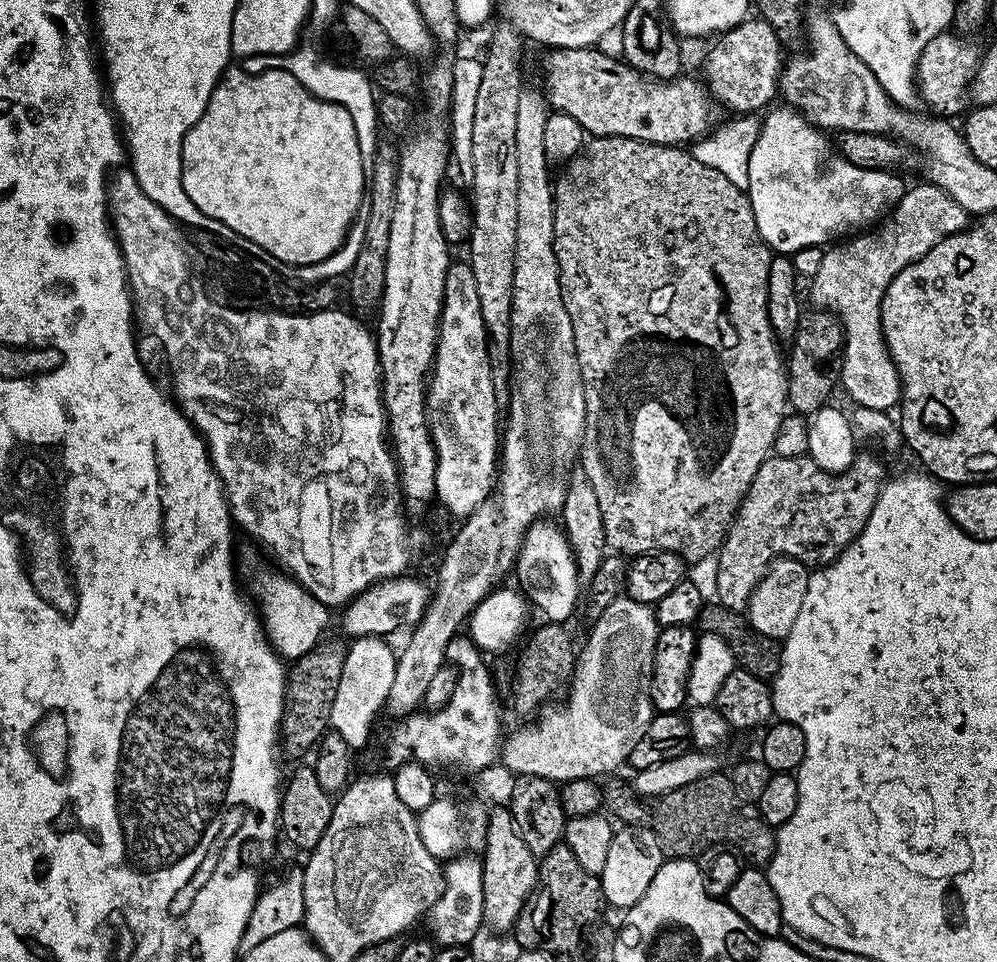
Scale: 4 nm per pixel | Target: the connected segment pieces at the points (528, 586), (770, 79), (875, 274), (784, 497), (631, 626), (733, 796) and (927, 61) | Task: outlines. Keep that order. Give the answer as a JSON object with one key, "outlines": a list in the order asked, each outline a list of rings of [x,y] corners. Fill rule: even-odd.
{"outlines":[[[[536,521],[528,528],[520,546],[520,552],[514,565],[514,576],[527,592],[529,601],[545,615],[549,623],[567,623],[573,614],[580,590],[576,560],[571,546],[563,531],[548,524],[549,521]]],[[[745,18],[735,28],[729,28],[715,41],[716,45],[708,52],[708,61],[704,64],[702,79],[708,85],[708,91],[712,93],[712,99],[717,105],[733,108],[736,114],[756,114],[767,109],[777,99],[780,70],[782,67],[782,45],[772,29],[764,19]]],[[[921,182],[917,188],[909,187],[905,191],[904,197],[896,203],[896,207],[879,226],[863,234],[853,235],[825,251],[821,266],[816,276],[812,277],[810,300],[816,303],[813,305],[821,309],[834,312],[840,320],[840,325],[844,327],[844,355],[840,361],[839,383],[842,388],[844,384],[849,398],[853,400],[853,405],[885,413],[899,405],[900,375],[896,369],[896,363],[890,358],[882,334],[882,322],[880,321],[882,298],[890,282],[902,270],[906,270],[906,266],[910,266],[915,260],[921,260],[932,247],[942,242],[947,236],[965,231],[969,224],[970,213],[962,206],[958,206],[954,198],[950,198],[947,192],[943,192],[938,186]]],[[[775,454],[769,456],[758,468],[747,494],[742,497],[728,534],[715,557],[716,600],[719,606],[739,614],[747,613],[752,591],[771,567],[771,562],[780,557],[800,560],[805,566],[832,563],[860,537],[860,531],[866,526],[878,502],[885,480],[883,466],[872,456],[857,455],[848,469],[835,474],[818,467],[807,454],[798,458],[782,458]]],[[[619,596],[603,605],[599,612],[601,614],[581,652],[579,649],[570,677],[572,693],[564,708],[545,707],[539,713],[541,716],[536,728],[516,728],[503,737],[498,760],[512,774],[541,776],[547,780],[554,776],[567,776],[569,780],[599,778],[603,772],[612,772],[618,766],[624,766],[632,748],[646,734],[646,729],[656,714],[648,685],[656,640],[660,633],[655,609],[636,599]]],[[[724,774],[703,776],[659,797],[650,808],[650,828],[656,833],[663,851],[672,858],[696,858],[712,845],[728,845],[745,861],[748,859],[753,865],[764,866],[776,849],[777,833],[761,818],[759,807],[745,799],[740,788]]],[[[945,30],[926,42],[919,56],[916,68],[917,89],[921,101],[932,108],[935,115],[950,118],[958,113],[969,91],[969,87],[980,65],[981,49],[970,42],[964,42],[963,37]]]]}

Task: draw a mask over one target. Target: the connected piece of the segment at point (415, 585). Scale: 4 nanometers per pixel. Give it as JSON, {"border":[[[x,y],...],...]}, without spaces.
{"border":[[[411,576],[381,580],[372,584],[343,609],[342,628],[348,638],[357,636],[390,636],[400,628],[412,628],[420,623],[425,610],[432,600],[433,587],[428,583]]]}

